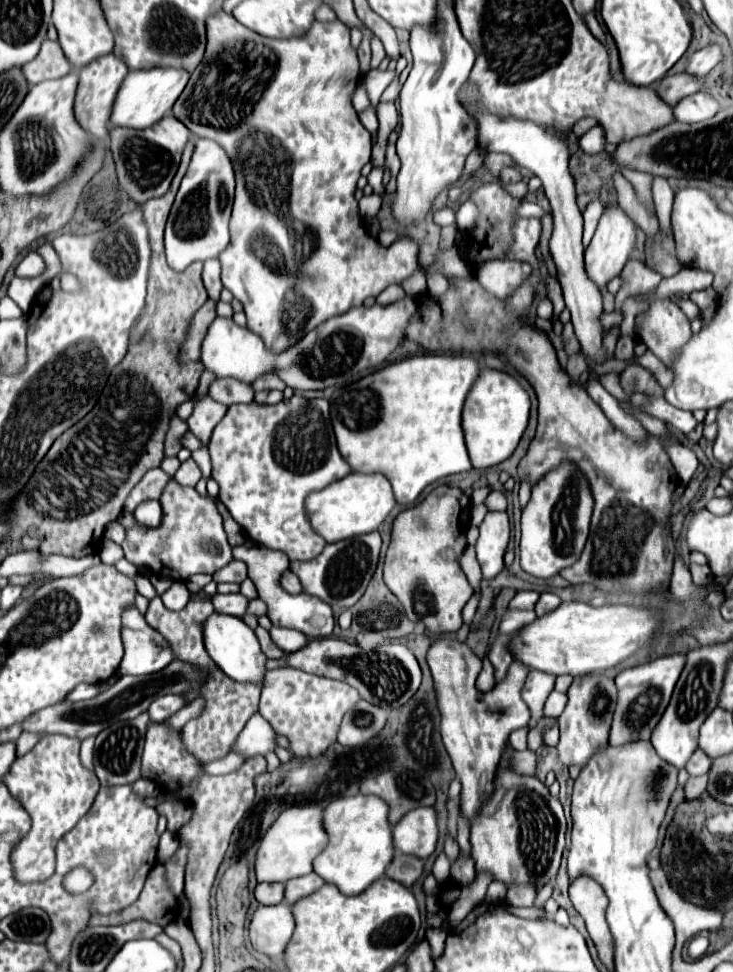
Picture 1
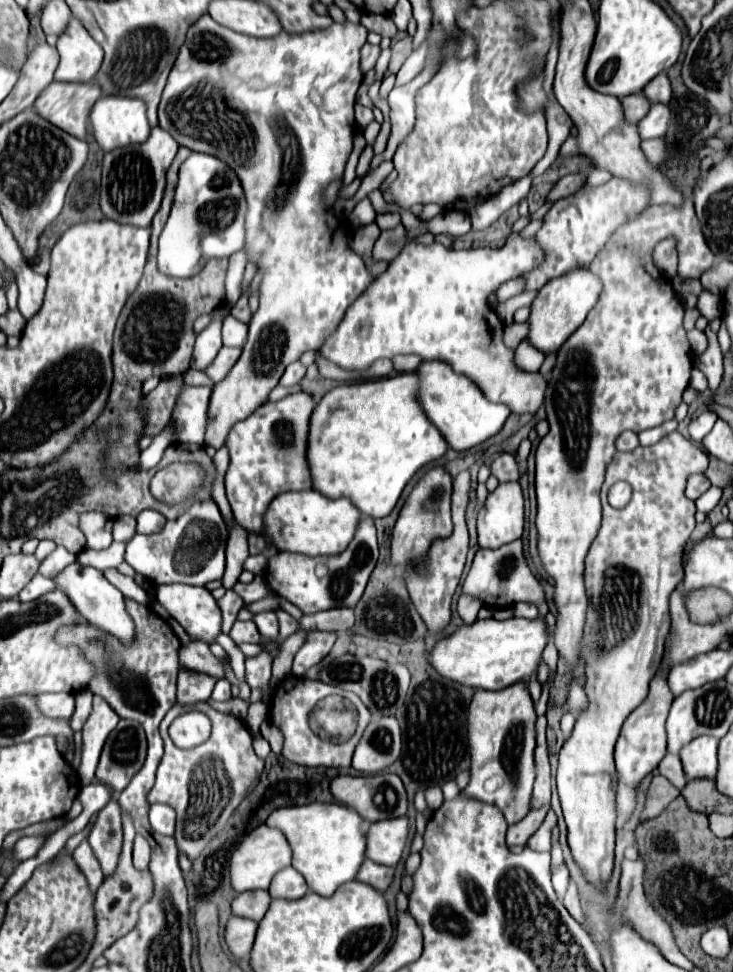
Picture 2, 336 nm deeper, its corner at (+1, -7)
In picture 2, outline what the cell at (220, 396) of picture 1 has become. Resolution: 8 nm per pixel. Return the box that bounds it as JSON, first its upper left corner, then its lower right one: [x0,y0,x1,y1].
[206,346,240,382]

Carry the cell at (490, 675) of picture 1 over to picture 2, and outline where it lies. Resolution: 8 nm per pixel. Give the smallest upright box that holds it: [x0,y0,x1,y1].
[464,682,536,826]

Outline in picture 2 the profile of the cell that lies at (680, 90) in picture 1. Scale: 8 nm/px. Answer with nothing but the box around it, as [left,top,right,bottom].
[622,94,652,122]

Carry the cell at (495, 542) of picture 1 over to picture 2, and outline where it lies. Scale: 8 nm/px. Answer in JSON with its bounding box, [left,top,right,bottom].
[478,482,524,548]

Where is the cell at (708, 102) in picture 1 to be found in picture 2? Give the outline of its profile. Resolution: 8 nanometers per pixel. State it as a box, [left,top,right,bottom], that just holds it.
[638,104,670,138]

